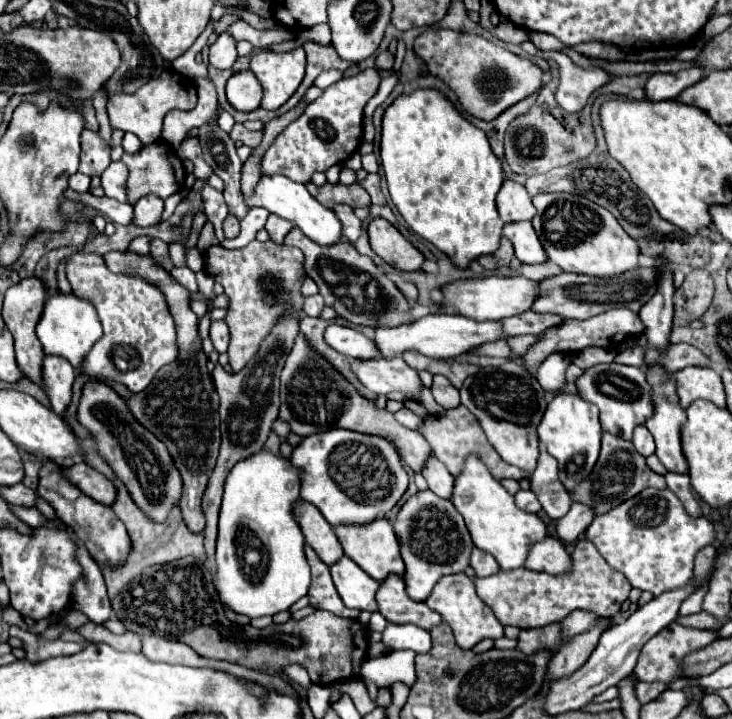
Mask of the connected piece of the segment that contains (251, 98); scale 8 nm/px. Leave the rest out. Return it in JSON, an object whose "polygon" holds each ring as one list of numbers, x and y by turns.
{"polygon":[[249,70,235,72,227,80,227,100,239,112,253,112,261,106,261,88]]}

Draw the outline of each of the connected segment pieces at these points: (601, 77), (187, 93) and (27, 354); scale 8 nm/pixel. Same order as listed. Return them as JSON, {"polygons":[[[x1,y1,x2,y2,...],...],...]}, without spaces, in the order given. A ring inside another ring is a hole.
{"polygons":[[[551,52,547,56,551,56,559,64,561,82,555,92,555,98,559,106,565,108,567,112,579,112,587,104,587,98,591,96,591,92,611,80,611,76,605,70,599,70,599,68,585,70,575,66,571,58,563,52]],[[163,72,163,76,149,80,135,94,113,94,107,102,111,128,119,128,123,132,133,132,143,144,153,144,161,138,163,118,169,110,193,110,197,104,197,88,195,82,177,72]],[[35,276,31,278,25,278,21,280,19,284,11,286,5,294,5,302,3,302,3,320,5,320,5,326,9,328,9,332,13,334,15,338,15,354,17,354,17,364,19,364,19,370,23,372,25,378,29,378,31,382,35,382,37,386,43,388,43,358,45,358,45,352,43,352,43,346,39,344,39,338,35,334,35,326,41,318,41,312,43,312,43,300,45,300,45,288,43,288,43,282]]]}

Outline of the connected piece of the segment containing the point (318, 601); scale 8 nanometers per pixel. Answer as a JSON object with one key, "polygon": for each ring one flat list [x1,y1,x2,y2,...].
{"polygon":[[305,546,307,562,311,566,311,588,309,588,309,604,317,610,329,610,341,618,357,618,359,610,345,608,345,604,339,600,339,594,333,586,329,566,319,560,319,556]]}

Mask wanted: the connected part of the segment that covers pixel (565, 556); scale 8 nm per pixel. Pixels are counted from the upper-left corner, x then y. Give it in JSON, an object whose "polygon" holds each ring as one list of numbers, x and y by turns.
{"polygon":[[549,536,531,546,525,568,547,574,567,574,571,572,571,554,565,550,565,544,559,538]]}

